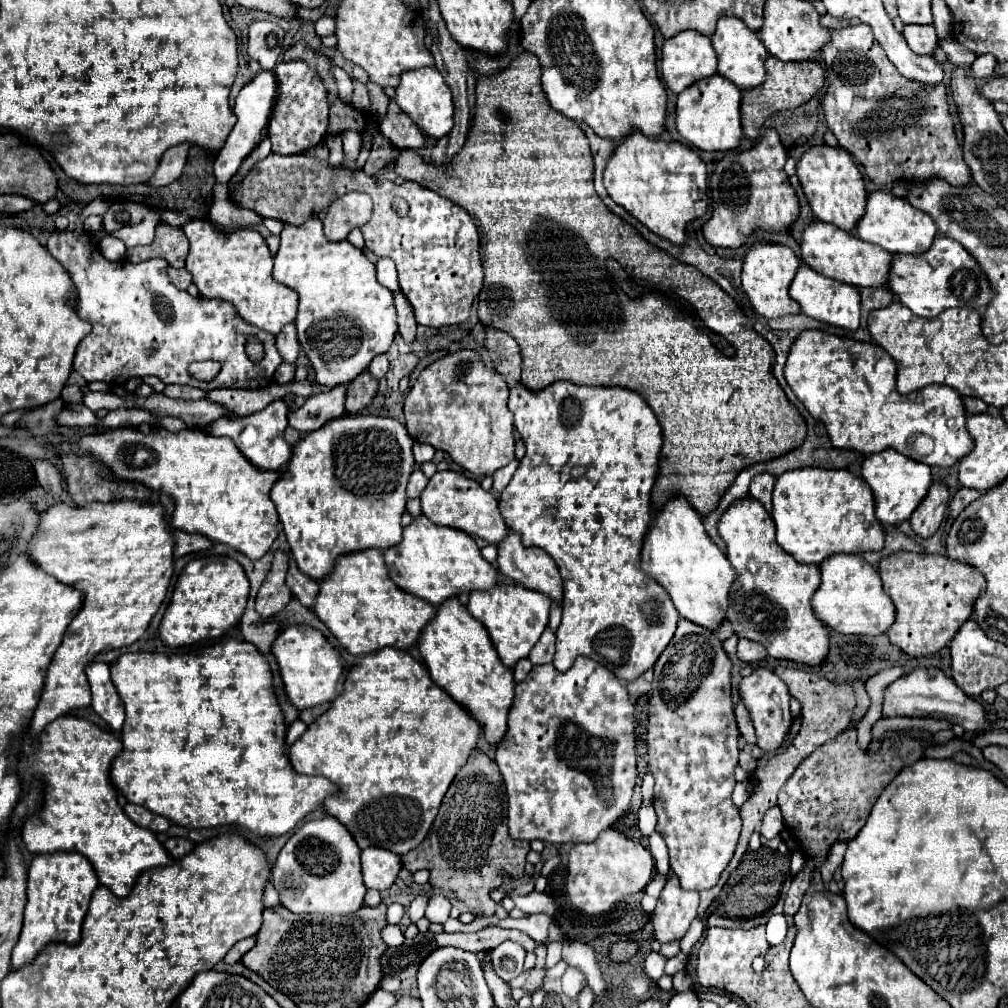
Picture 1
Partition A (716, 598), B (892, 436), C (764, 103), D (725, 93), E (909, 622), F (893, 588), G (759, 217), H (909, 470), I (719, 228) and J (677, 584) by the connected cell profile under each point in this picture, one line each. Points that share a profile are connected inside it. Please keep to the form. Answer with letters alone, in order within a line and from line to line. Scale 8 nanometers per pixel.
A J
B
C
D
E F
G I
H

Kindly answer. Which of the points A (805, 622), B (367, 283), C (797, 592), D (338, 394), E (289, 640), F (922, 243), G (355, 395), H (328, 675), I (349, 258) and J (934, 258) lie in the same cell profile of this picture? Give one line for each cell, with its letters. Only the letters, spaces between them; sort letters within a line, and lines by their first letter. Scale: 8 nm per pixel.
A C
B I
D
E H
F
G
J

